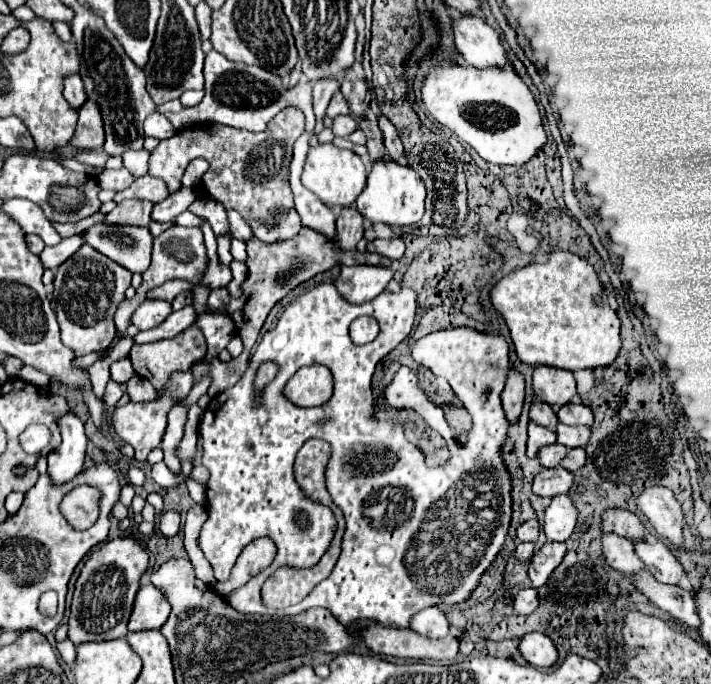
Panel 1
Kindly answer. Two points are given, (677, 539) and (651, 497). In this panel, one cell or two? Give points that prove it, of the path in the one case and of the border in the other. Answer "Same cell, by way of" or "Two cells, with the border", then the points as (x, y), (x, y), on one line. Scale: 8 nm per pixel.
Same cell, by way of (659, 518)

